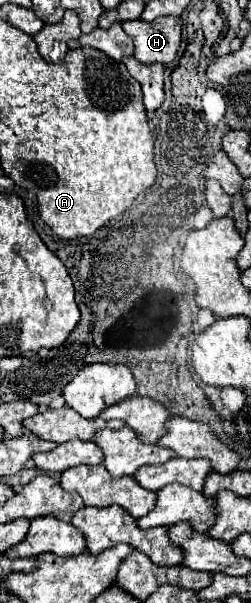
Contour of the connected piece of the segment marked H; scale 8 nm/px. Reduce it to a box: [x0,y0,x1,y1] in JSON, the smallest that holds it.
[123,16,181,64]

